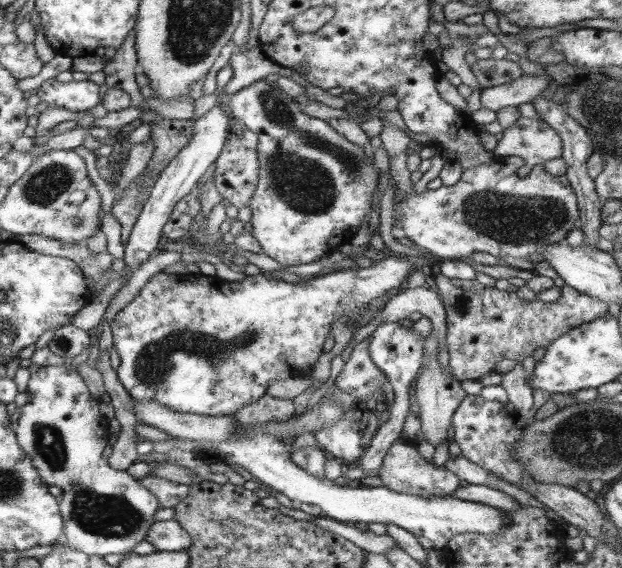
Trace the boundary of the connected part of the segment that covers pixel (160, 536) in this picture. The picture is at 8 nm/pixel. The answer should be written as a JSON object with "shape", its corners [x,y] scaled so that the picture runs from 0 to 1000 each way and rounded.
{"shape":[[[280,914],[259,915],[243,926],[235,952],[252,965],[254,972],[289,972],[299,970],[307,960],[307,940],[297,933]]]}

